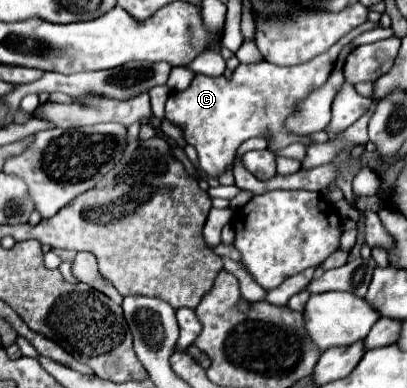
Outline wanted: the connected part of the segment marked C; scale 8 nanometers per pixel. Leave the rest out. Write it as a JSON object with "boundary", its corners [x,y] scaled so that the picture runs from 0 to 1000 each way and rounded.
{"boundary":[[[892,59],[887,70],[867,75],[857,90],[833,101],[808,131],[779,142],[779,152],[764,152],[744,168],[720,173],[690,173],[671,168],[661,157],[636,157],[617,168],[587,168],[568,204],[558,198],[514,198],[484,188],[469,219],[450,235],[425,235],[410,255],[405,276],[405,307],[435,322],[450,338],[455,369],[474,374],[489,399],[489,430],[514,446],[518,456],[538,456],[553,430],[572,415],[572,394],[582,379],[617,353],[661,353],[661,384],[686,389],[700,384],[715,369],[744,369],[759,379],[759,369],[774,369],[754,348],[720,348],[700,332],[700,307],[725,286],[730,265],[744,260],[764,235],[784,229],[818,183],[818,168],[838,137],[838,126],[862,111],[877,90],[892,80],[921,75],[931,59]]]}

